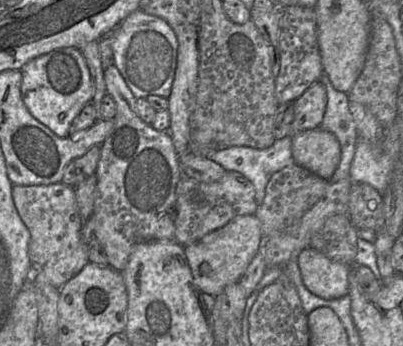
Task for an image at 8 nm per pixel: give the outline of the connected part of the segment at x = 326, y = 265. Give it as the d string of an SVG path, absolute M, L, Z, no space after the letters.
M312 248L304 249L298 256L298 264L301 276L306 288L326 300L341 298L349 294L349 271L350 266L332 261L323 253Z

